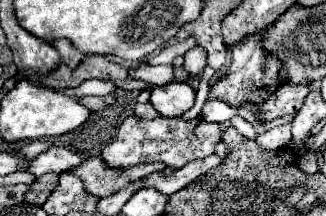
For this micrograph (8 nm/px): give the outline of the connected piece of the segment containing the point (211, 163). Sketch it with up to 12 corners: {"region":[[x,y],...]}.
{"region":[[218,154],[192,160],[164,176],[164,172],[140,178],[140,188],[152,186],[160,194],[182,190],[198,176],[220,166]]}

